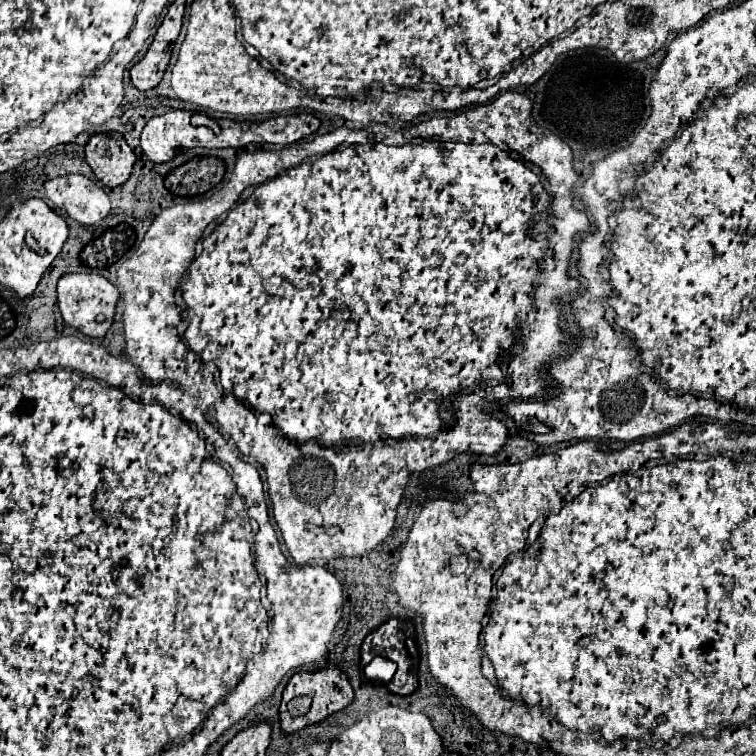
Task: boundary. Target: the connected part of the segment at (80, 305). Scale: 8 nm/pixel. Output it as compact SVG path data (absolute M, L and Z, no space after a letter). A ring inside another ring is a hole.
M64 274L58 282L58 308L60 308L64 322L80 330L82 334L94 336L94 338L100 338L108 332L112 318L114 318L118 296L120 294L116 286L98 274ZM98 314L104 316L102 322L98 322Z

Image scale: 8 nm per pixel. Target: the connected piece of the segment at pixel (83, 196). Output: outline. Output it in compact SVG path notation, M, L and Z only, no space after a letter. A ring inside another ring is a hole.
M66 174L44 182L46 196L80 224L96 224L110 212L108 194L90 178Z

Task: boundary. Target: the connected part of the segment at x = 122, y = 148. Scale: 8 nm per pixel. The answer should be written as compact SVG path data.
M104 132L90 136L86 150L86 162L100 182L114 188L128 180L134 166L134 152L118 132Z

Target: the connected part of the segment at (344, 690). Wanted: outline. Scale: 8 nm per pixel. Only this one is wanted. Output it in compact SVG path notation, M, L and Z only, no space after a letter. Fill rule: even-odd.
M328 666L326 670L320 670L320 672L300 672L300 674L294 674L290 678L290 682L286 684L284 688L284 694L282 694L282 702L280 702L280 728L284 734L294 734L306 726L312 726L316 722L322 722L324 718L328 718L330 714L346 708L350 702L352 702L352 686L348 682L348 678L334 666ZM306 696L306 712L298 712L294 708L290 708L292 704L290 702L296 702L300 698Z

